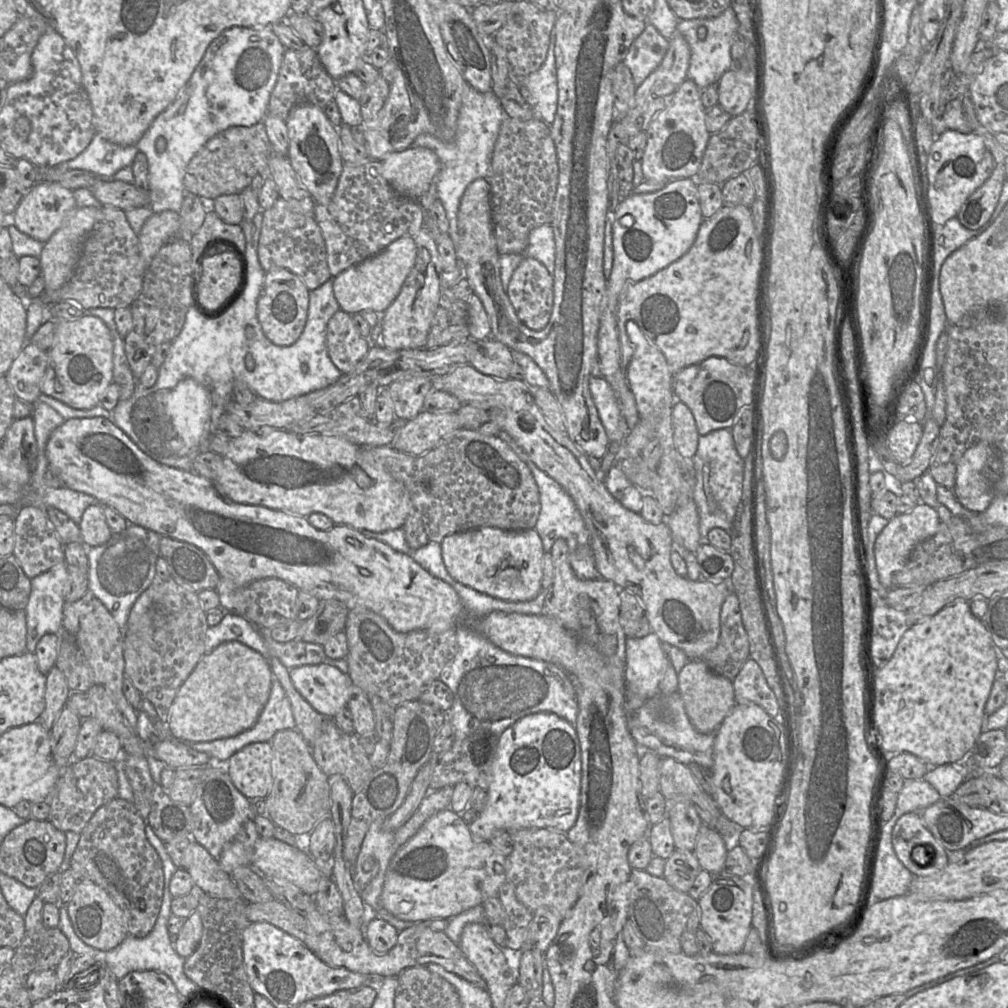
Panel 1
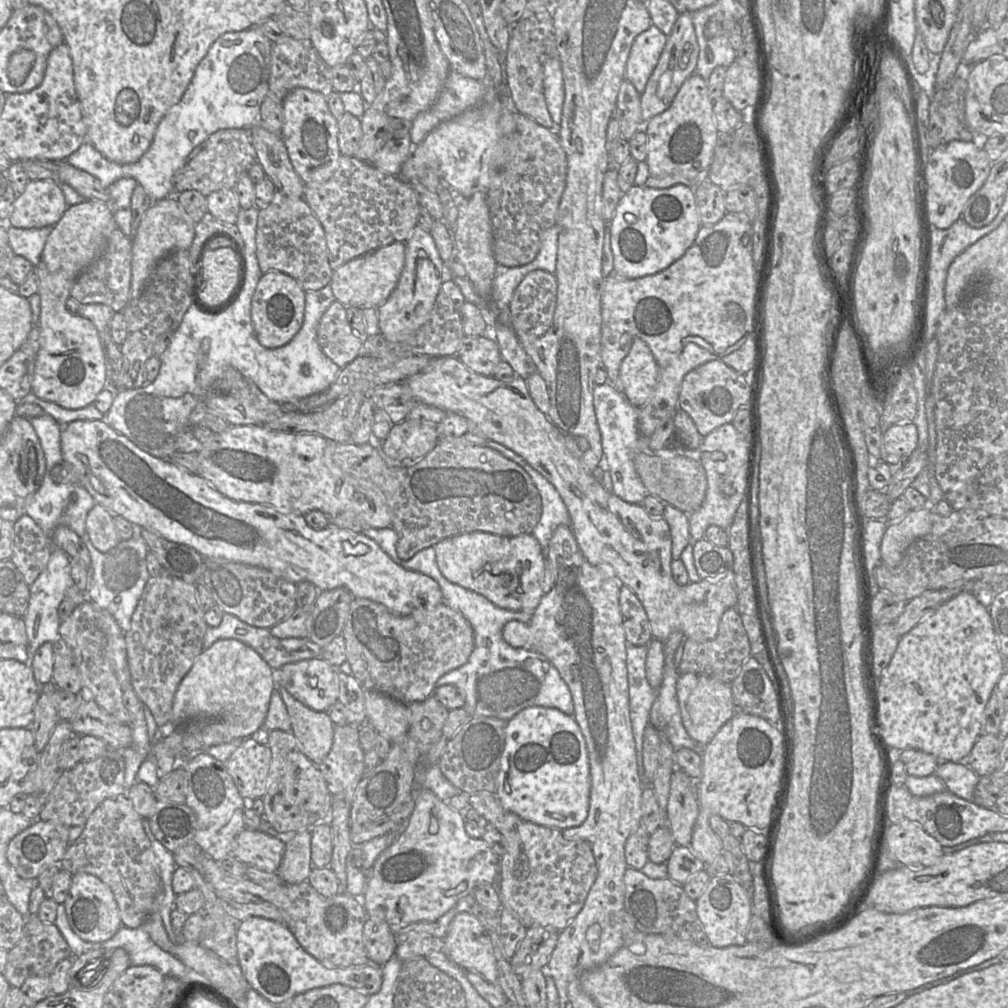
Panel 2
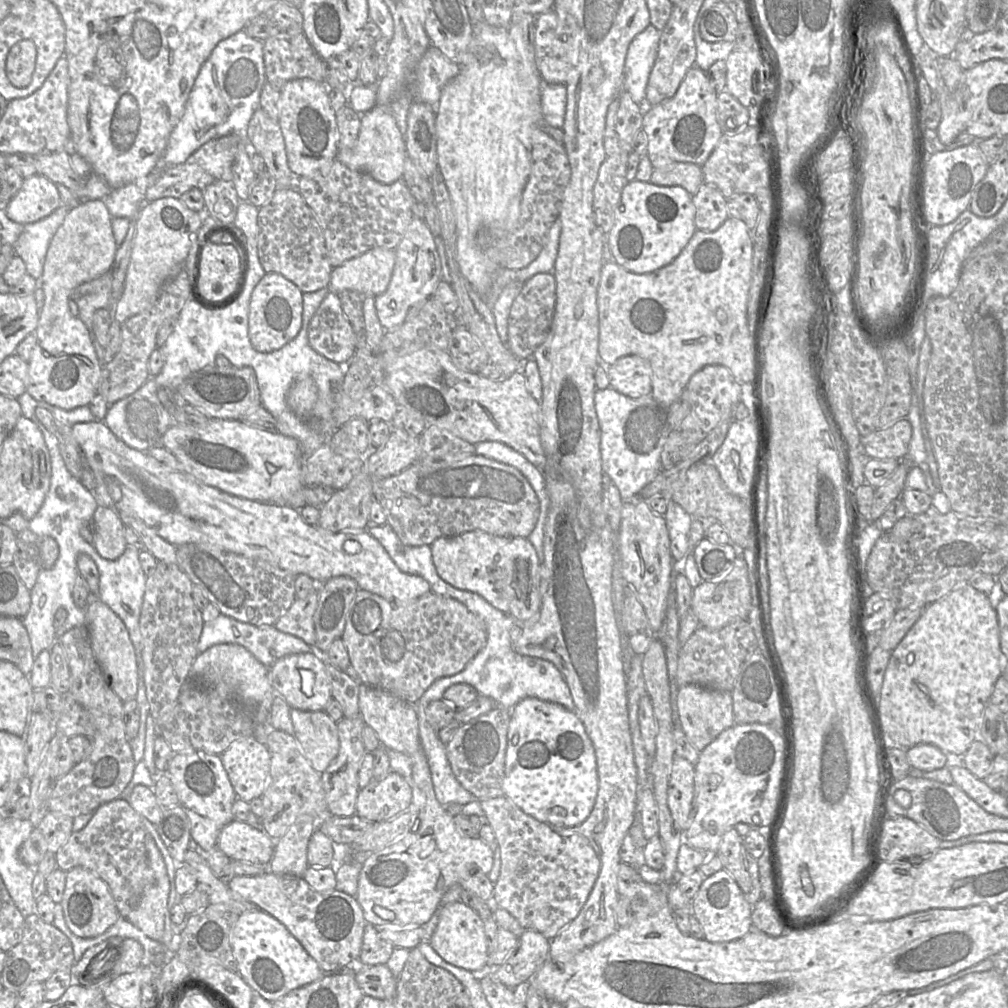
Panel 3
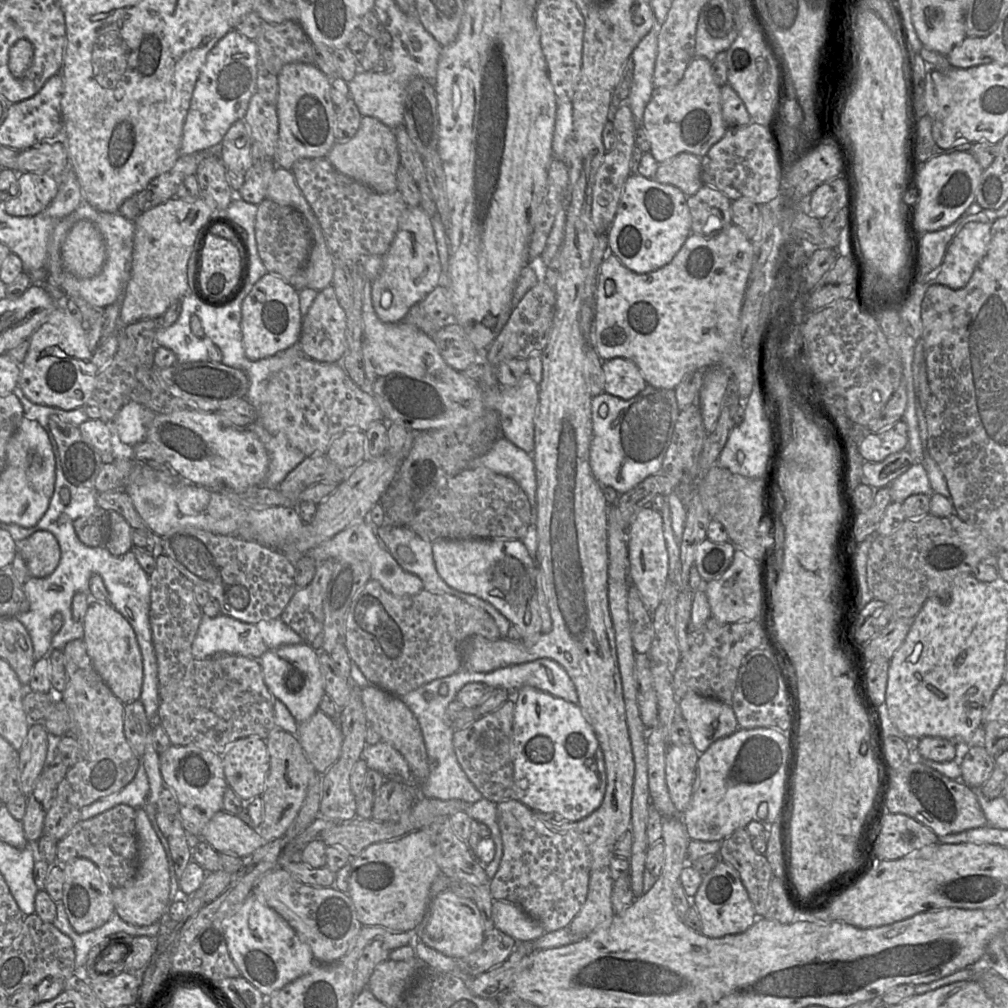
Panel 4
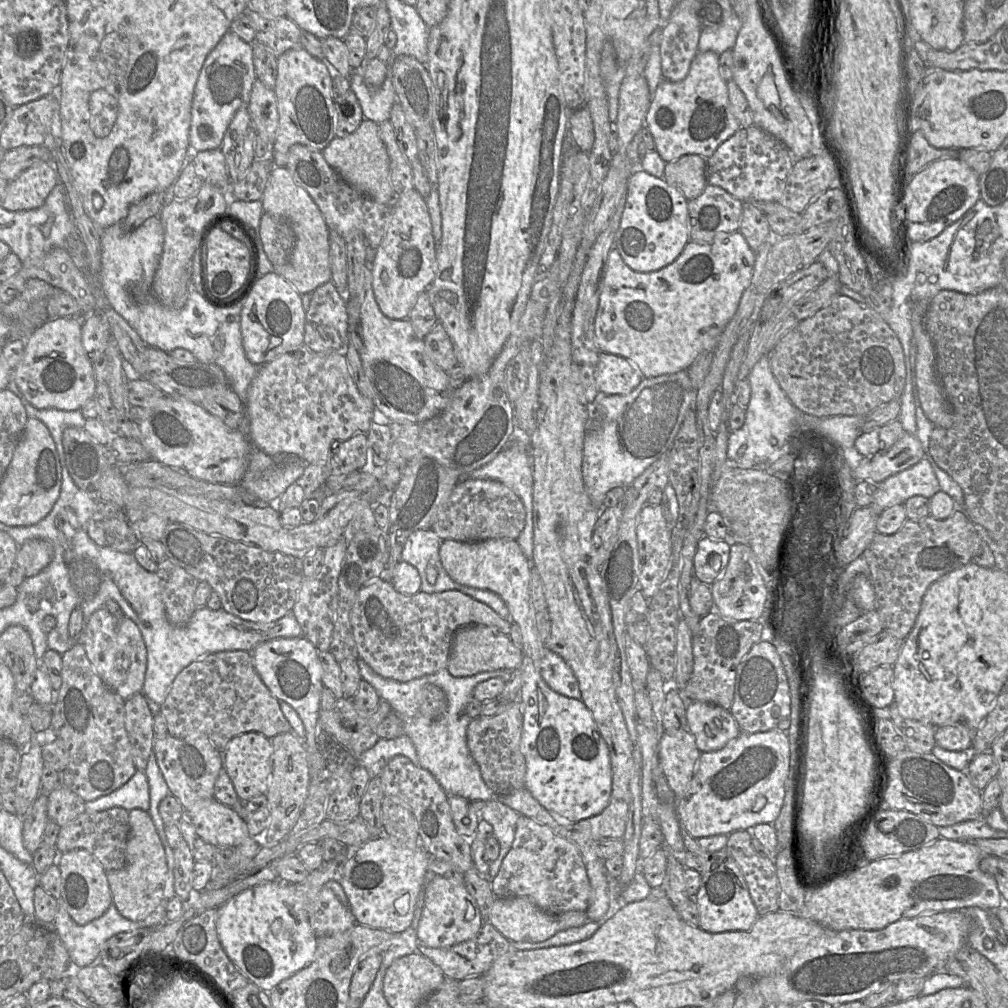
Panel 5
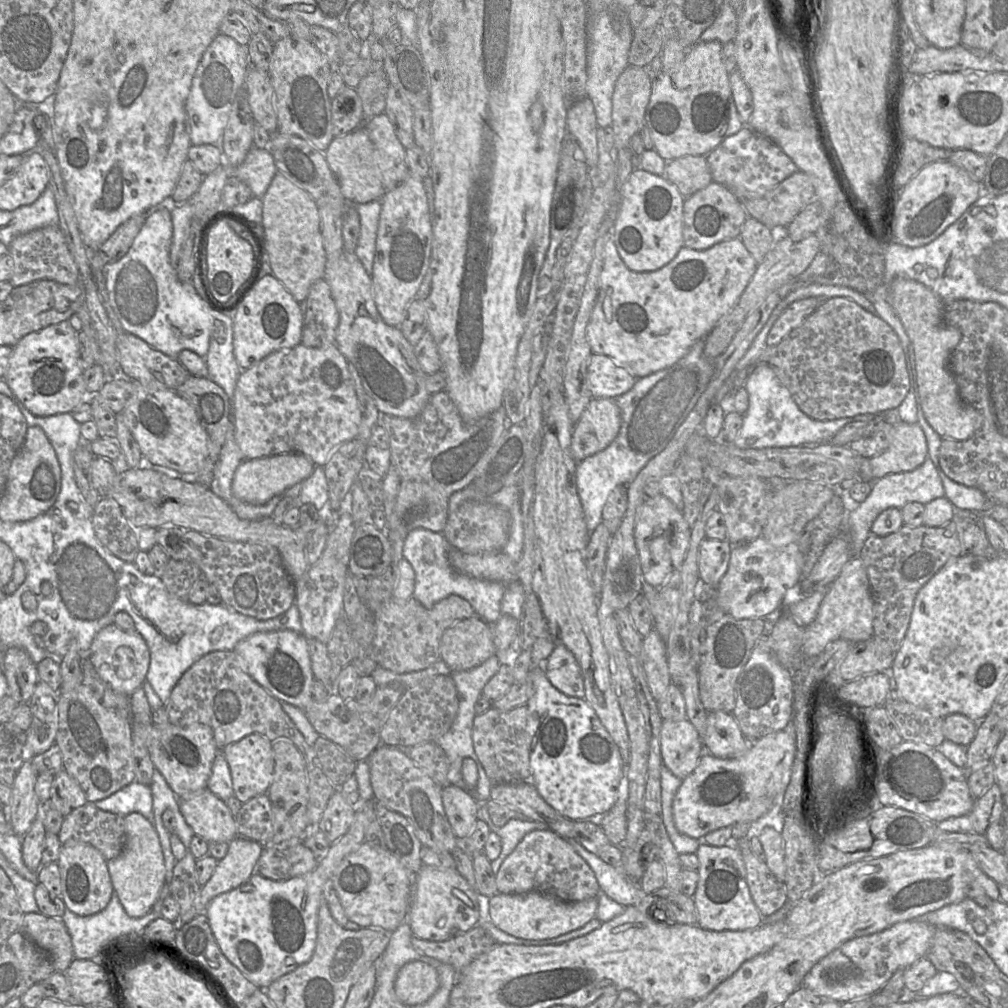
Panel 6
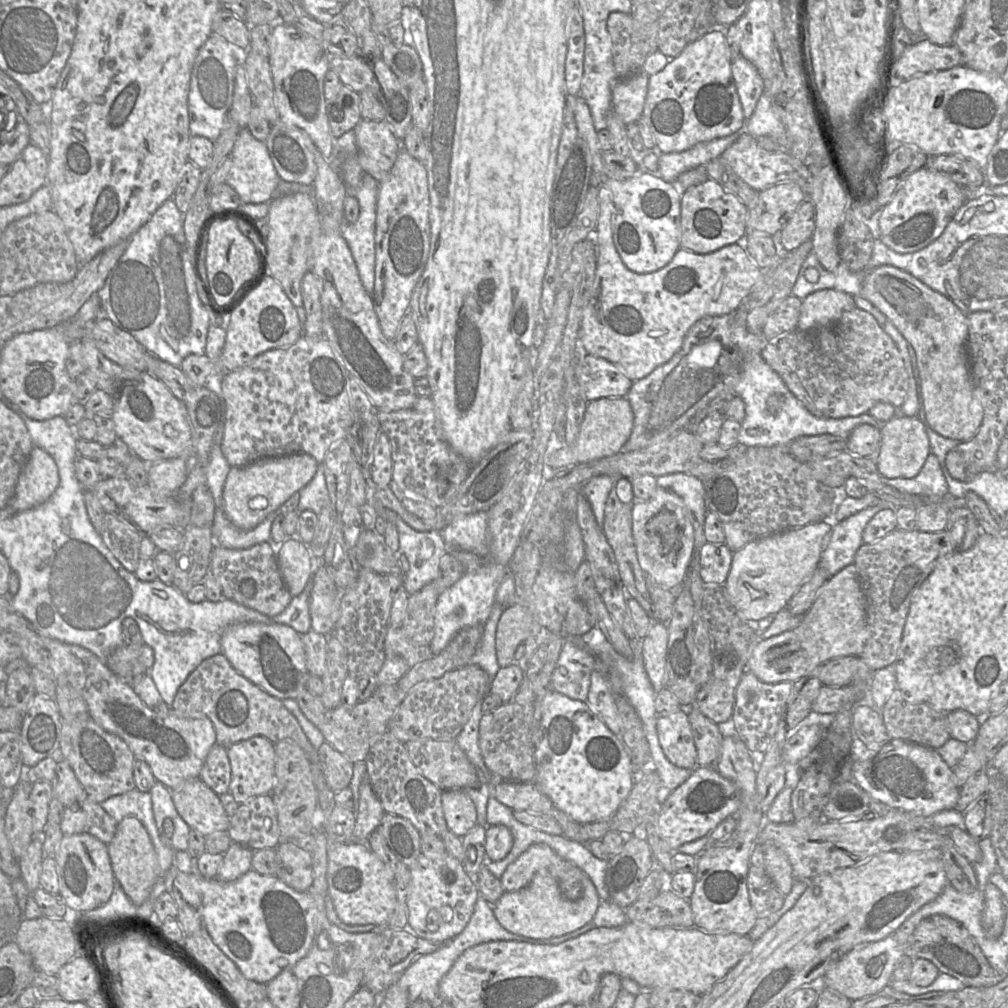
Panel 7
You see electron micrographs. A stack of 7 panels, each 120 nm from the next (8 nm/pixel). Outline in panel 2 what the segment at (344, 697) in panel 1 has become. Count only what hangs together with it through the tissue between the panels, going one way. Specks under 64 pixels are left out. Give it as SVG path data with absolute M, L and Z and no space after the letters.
M321 657L287 663L276 671L276 688L283 686L297 700L315 711L328 713L329 708L338 701L339 680L337 669Z

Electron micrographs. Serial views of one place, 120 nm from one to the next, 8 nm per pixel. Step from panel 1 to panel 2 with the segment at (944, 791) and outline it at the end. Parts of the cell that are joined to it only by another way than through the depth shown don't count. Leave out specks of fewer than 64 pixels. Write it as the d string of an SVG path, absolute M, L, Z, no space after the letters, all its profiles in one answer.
M939 761L934 774L943 780L947 791L962 799L973 800L980 777L970 767L950 761Z

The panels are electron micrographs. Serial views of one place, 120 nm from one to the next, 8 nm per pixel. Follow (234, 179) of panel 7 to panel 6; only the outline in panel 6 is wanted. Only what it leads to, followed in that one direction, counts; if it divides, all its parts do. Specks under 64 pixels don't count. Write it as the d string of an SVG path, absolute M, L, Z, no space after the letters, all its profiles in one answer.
M253 146L238 167L230 167L230 176L245 182L253 197L262 198L277 173L273 156L268 148Z

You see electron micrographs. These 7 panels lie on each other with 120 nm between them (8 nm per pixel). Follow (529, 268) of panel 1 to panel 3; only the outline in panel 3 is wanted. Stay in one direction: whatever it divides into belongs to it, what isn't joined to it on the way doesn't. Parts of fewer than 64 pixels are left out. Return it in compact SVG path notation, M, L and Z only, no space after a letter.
M539 273L524 283L515 298L509 316L509 350L520 360L532 358L534 351L547 339L556 308L556 279L552 273Z

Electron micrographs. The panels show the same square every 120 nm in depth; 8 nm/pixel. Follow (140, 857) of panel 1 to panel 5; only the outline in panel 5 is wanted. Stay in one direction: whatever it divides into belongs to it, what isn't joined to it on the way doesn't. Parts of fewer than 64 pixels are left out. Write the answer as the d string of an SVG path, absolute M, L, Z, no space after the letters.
M113 807L95 813L84 812L61 827L56 842L59 854L84 849L93 854L106 871L122 869L126 864L126 847L129 840L129 811Z

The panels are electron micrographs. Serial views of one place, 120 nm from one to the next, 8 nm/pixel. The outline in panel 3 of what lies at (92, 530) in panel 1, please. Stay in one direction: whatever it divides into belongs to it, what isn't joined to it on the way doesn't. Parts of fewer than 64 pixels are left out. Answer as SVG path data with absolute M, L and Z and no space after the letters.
M98 505L92 517L92 545L104 559L116 560L125 551L124 524L112 508Z

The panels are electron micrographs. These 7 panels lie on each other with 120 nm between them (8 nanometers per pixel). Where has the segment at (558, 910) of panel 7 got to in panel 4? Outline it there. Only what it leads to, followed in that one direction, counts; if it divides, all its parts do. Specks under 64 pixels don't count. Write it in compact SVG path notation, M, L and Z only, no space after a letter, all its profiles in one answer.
M493 901L492 918L495 927L511 936L517 943L532 943L545 933L540 923L518 905L508 901Z

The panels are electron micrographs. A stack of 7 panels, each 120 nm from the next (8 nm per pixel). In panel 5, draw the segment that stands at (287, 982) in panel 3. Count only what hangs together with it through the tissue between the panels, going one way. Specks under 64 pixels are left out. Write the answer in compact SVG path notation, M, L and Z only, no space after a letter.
M339 855L335 860L324 862L299 883L272 881L256 885L240 892L218 908L217 934L220 943L229 959L249 982L265 992L270 992L281 981L312 961L317 947L317 937L309 922L310 904L329 881L337 879L346 861L345 855Z

